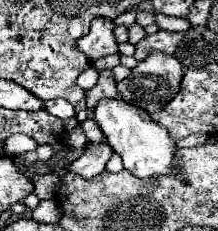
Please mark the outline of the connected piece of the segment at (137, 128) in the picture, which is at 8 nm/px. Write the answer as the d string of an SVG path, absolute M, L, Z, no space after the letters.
M102 99L94 109L94 119L102 129L106 143L122 157L124 167L132 175L146 179L180 171L180 165L176 163L178 141L172 139L168 131L160 123L156 123L144 109L130 105L122 99Z

